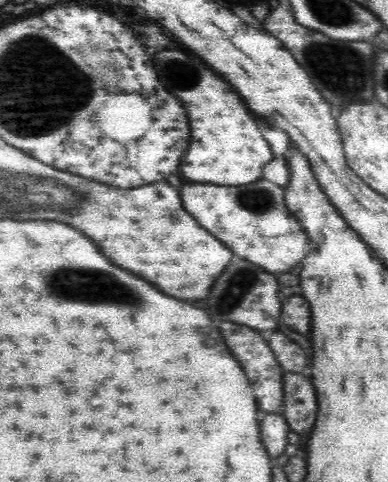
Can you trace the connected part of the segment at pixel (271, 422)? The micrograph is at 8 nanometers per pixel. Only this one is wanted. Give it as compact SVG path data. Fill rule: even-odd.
M266 414L260 422L260 438L262 444L266 446L270 458L275 460L281 454L285 454L284 449L288 446L288 432L290 427L286 423L283 414Z

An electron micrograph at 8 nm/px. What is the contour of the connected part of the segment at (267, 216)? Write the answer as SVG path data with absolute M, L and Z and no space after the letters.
M256 180L244 186L188 184L180 190L180 196L184 210L190 212L200 226L214 234L234 254L262 266L270 274L288 272L310 254L308 236L284 206L284 188L279 184L268 180Z

